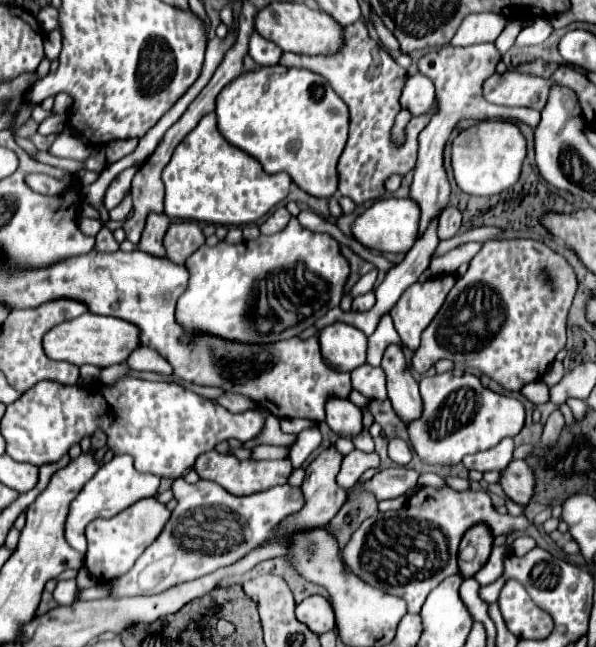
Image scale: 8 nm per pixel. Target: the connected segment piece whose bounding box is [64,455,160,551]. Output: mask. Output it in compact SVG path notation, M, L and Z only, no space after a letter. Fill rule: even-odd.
M114 455L114 459L110 463L104 463L98 469L98 473L84 485L80 495L72 501L70 515L68 515L65 523L64 535L66 541L70 543L72 549L86 551L84 529L90 521L94 521L98 517L114 517L116 513L134 505L136 501L146 499L146 497L154 497L158 493L158 487L160 487L158 475L138 473L136 467L134 467L134 459L130 455Z

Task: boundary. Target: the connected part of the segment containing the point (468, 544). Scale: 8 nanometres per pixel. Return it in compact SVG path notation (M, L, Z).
M474 525L472 529L468 529L458 549L460 575L464 579L474 577L476 571L480 571L480 567L488 561L490 551L492 551L492 533L486 525Z

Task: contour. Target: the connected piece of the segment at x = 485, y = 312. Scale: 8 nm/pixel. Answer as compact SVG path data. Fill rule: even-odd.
M502 239L486 241L476 257L470 261L468 271L456 279L456 285L448 293L442 309L434 321L424 329L422 343L412 357L412 367L418 373L426 373L438 359L450 359L468 363L508 391L518 391L526 383L532 383L544 375L554 361L556 353L566 345L566 315L576 295L578 281L568 261L554 253L540 241L532 239ZM544 271L554 277L554 283L544 281Z

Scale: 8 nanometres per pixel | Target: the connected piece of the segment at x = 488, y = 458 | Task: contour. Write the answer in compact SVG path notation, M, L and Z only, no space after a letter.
M508 437L508 439L502 439L490 451L480 451L480 453L466 455L462 459L462 463L468 469L478 469L482 473L484 471L500 471L512 461L512 451L514 451L514 441Z

